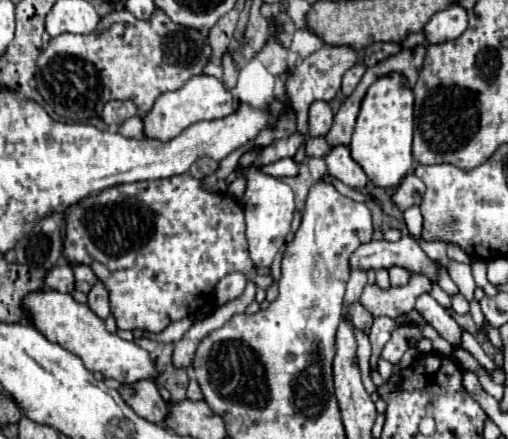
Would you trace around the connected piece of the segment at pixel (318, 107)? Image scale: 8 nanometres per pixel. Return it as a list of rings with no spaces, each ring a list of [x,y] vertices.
[[[315,101],[309,109],[309,135],[325,137],[333,125],[333,111],[325,101]]]

